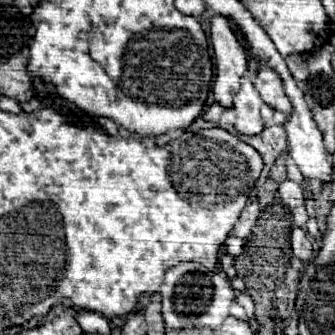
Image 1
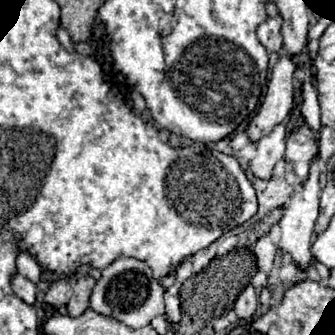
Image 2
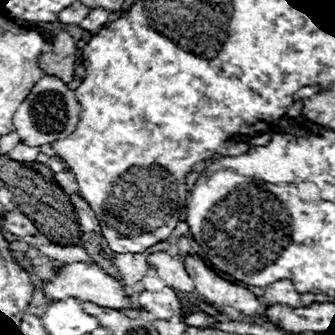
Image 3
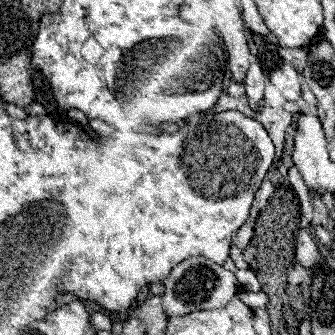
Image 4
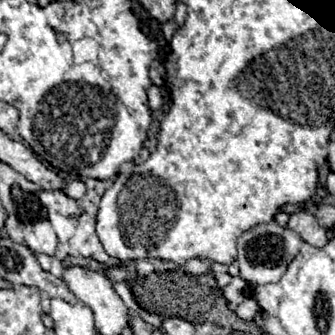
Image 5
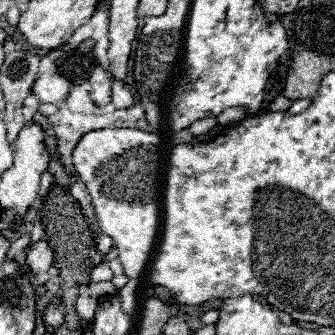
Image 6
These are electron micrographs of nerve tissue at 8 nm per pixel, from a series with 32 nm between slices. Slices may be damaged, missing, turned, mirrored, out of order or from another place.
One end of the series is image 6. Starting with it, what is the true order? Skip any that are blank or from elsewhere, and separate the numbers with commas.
6, 5, 4, 3, 2, 1

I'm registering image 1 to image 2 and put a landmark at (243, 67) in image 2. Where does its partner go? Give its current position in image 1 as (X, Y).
(183, 43)

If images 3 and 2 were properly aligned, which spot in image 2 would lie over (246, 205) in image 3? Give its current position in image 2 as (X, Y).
(196, 84)

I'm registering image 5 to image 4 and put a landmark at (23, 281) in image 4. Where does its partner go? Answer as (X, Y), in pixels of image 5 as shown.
(331, 84)

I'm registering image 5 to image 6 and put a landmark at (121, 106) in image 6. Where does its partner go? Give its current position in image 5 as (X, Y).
(79, 194)

